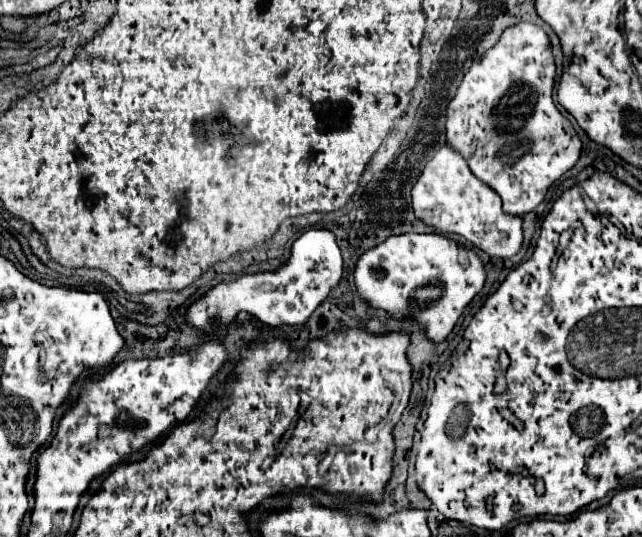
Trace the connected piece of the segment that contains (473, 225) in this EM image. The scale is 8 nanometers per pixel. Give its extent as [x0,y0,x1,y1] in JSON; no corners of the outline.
[412,146,522,258]

